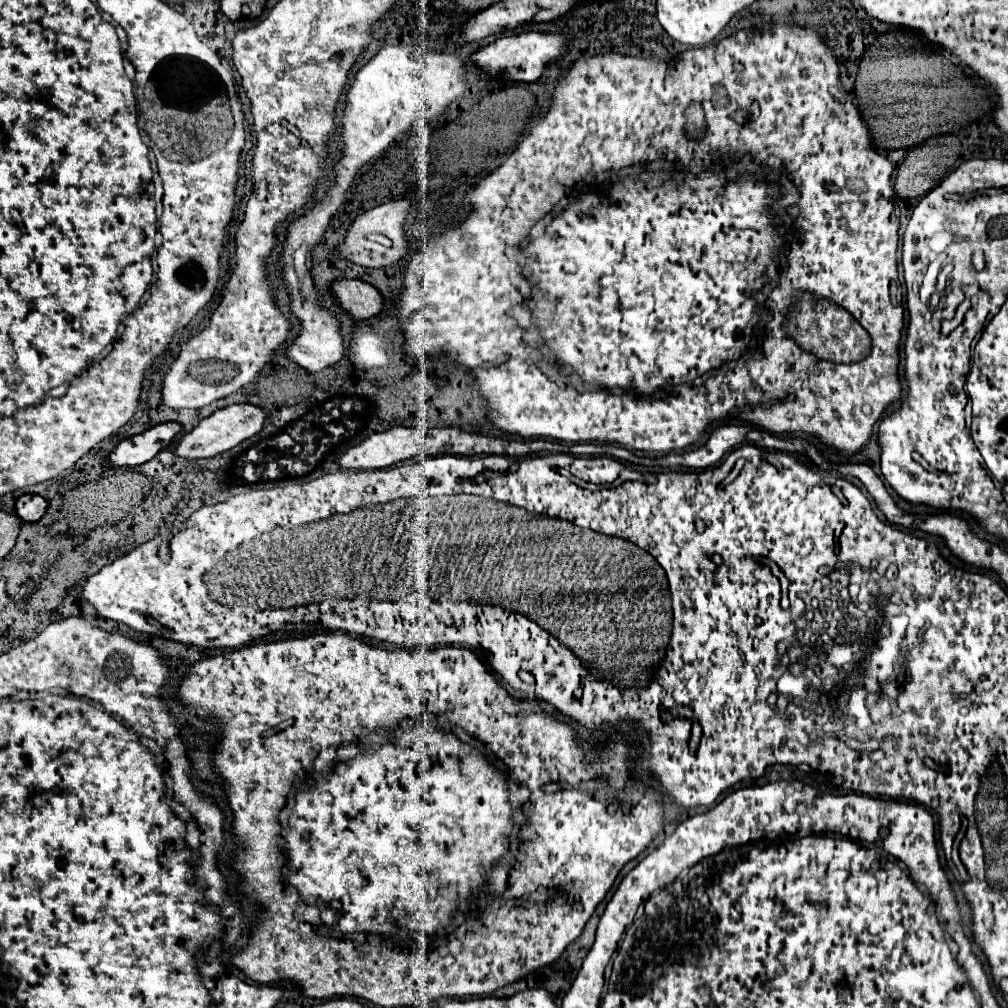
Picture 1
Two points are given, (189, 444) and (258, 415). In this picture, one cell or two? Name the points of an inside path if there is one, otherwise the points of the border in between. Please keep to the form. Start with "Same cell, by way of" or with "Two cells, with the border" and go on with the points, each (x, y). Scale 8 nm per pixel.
Same cell, by way of (189, 443), (208, 436), (236, 429)

